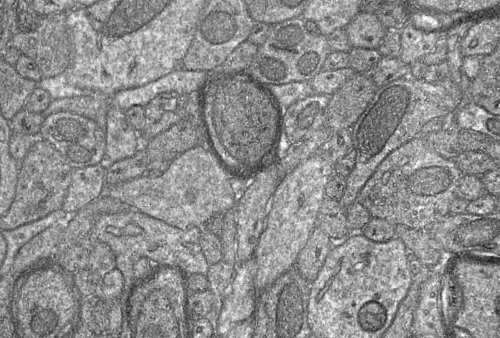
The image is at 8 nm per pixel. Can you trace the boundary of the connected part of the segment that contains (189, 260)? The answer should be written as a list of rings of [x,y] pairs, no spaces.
[[[132,208],[125,212],[104,213],[97,216],[90,233],[96,240],[106,243],[114,253],[116,267],[121,271],[124,279],[123,291],[119,302],[127,322],[131,317],[131,292],[138,282],[134,276],[134,263],[141,257],[147,257],[157,266],[174,267],[184,274],[206,275],[209,264],[200,246],[200,236],[203,230],[206,230],[205,224],[203,226],[180,229]]]

